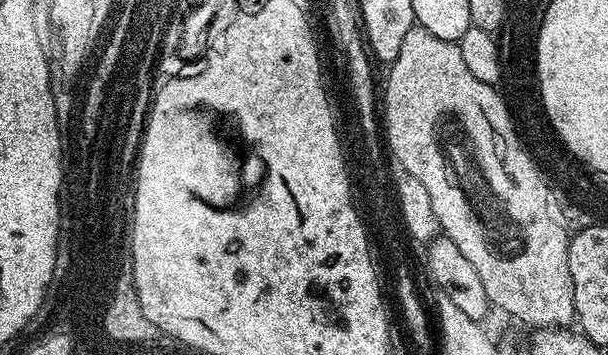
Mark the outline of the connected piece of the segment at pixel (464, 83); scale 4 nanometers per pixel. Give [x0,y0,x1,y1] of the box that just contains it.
[383,26,575,330]

